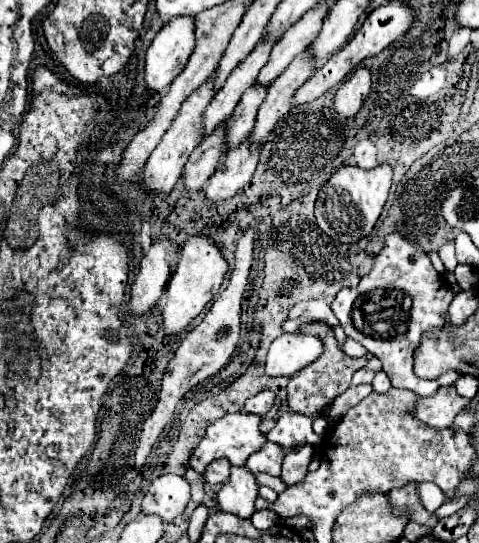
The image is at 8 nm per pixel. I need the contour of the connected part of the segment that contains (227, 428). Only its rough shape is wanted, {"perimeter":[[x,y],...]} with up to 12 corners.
{"perimeter":[[228,414],[206,428],[190,468],[216,458],[244,466],[266,436],[260,416]]}

